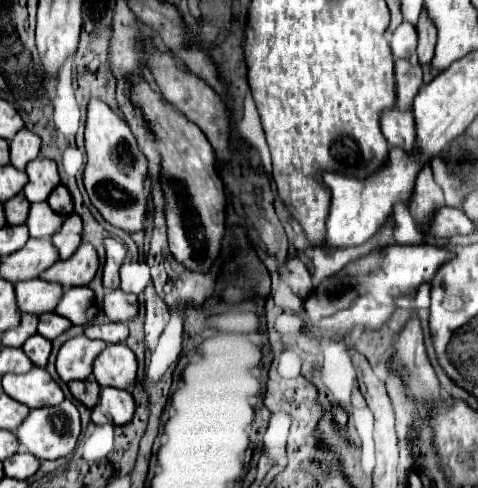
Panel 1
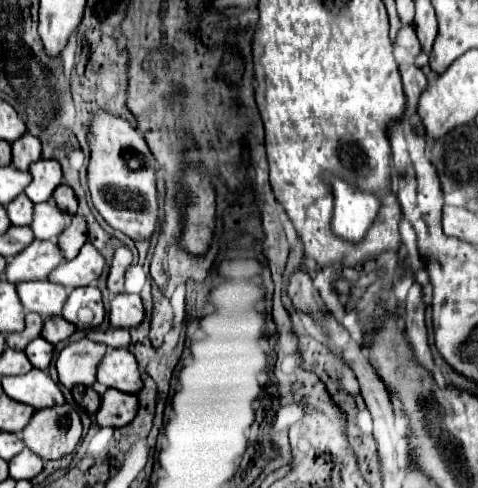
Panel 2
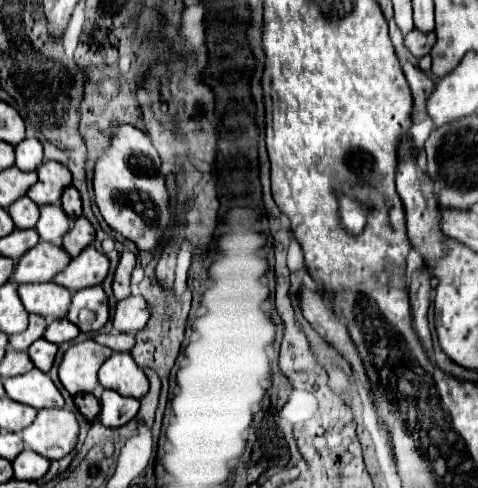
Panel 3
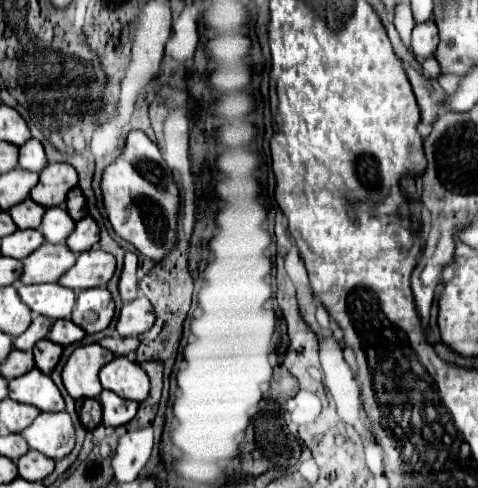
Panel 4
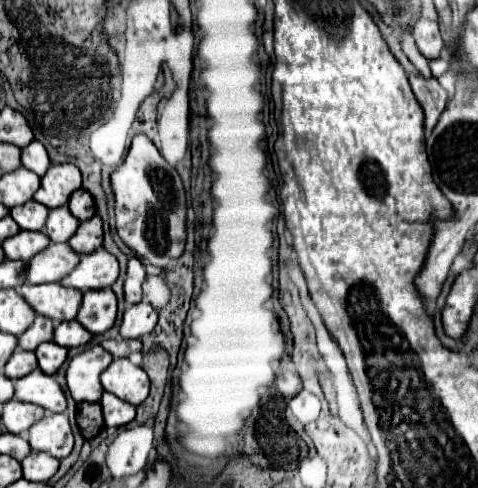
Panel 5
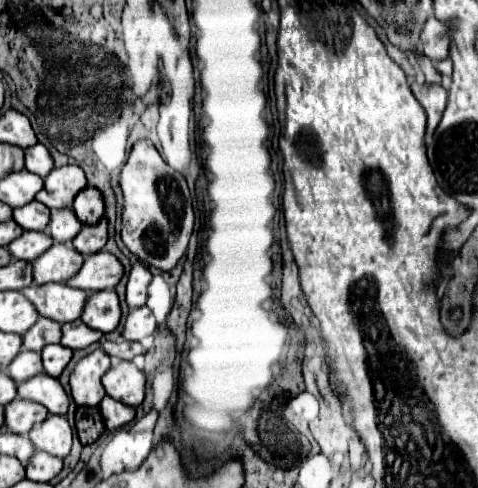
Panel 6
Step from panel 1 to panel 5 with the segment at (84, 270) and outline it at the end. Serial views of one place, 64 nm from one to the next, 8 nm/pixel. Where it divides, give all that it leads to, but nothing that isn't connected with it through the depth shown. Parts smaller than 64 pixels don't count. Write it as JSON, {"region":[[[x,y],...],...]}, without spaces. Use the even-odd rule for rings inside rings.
{"region":[[[98,248],[90,254],[82,254],[78,266],[60,280],[64,286],[76,288],[80,292],[98,290],[104,286],[112,286],[118,278],[118,260],[104,248]]]}

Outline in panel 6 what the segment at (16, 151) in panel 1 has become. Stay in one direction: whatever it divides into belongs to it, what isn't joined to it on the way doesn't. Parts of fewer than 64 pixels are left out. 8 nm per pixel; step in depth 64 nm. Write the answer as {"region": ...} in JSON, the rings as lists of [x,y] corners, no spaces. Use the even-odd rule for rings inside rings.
{"region":[[[34,144],[32,148],[26,148],[24,154],[26,154],[26,170],[30,170],[42,178],[54,168],[52,156],[46,150],[46,146],[42,146],[42,144]]]}

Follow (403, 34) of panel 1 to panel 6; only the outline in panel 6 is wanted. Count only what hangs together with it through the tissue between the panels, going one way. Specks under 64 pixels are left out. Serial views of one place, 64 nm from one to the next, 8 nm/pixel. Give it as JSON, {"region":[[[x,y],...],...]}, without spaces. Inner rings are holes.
{"region":[[[428,18],[424,22],[424,28],[420,32],[420,42],[422,42],[422,52],[430,60],[444,60],[448,56],[450,36],[448,36],[446,26],[440,20]]]}

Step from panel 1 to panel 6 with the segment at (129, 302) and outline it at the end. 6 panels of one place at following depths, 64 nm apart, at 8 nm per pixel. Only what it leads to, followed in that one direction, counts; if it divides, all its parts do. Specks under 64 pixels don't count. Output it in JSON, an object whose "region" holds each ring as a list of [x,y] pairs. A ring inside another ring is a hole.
{"region":[[[140,306],[140,308],[132,308],[126,316],[126,322],[124,322],[124,330],[122,330],[122,336],[126,340],[134,340],[134,342],[140,342],[142,338],[154,334],[158,328],[156,324],[156,318],[152,314],[152,310],[148,306]]]}

